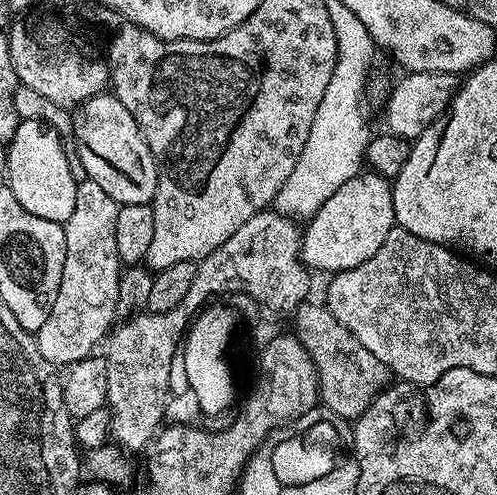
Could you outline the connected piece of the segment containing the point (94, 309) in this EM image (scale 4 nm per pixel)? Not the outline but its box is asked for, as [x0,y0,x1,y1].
[35,181,121,367]

